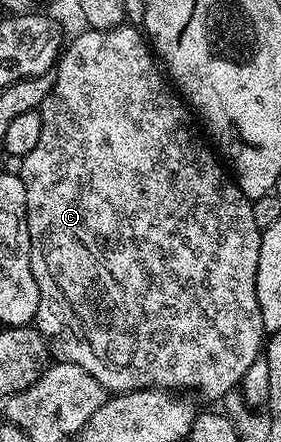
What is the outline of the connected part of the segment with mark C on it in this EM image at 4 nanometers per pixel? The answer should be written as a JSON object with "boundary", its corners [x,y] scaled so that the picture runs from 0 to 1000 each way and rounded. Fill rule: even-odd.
{"boundary":[[[448,52],[423,57],[409,66],[313,63],[306,72],[288,77],[285,84],[260,86],[256,93],[249,86],[246,100],[210,124],[210,136],[189,158],[196,167],[189,206],[174,206],[174,215],[153,226],[149,240],[139,247],[139,258],[146,260],[146,317],[132,324],[132,333],[117,333],[117,342],[103,342],[103,351],[78,355],[82,376],[71,378],[60,394],[96,425],[96,511],[103,514],[103,532],[110,534],[110,602],[117,604],[117,622],[132,631],[132,649],[139,652],[139,692],[132,695],[132,713],[117,729],[121,742],[135,744],[139,756],[167,771],[178,805],[199,819],[228,817],[231,821],[260,821],[274,830],[310,833],[317,848],[331,848],[331,857],[345,857],[345,867],[359,867],[370,880],[391,885],[399,891],[470,889],[491,880],[587,880],[598,885],[680,885],[665,880],[698,880],[715,896],[776,910],[804,889],[826,887],[847,873],[836,869],[847,867],[851,853],[872,851],[904,830],[907,805],[918,799],[925,805],[929,792],[943,781],[936,715],[929,713],[929,695],[915,676],[915,658],[907,656],[929,523],[900,495],[900,457],[854,432],[833,398],[811,385],[808,391],[794,385],[797,367],[772,353],[769,339],[754,330],[751,339],[708,312],[708,301],[694,294],[690,278],[680,276],[680,265],[687,267],[683,249],[658,235],[648,217],[587,181],[584,167],[573,163],[569,149],[544,127],[544,111],[516,90],[512,77],[484,59]],[[246,672],[260,681],[274,681],[274,686],[288,681],[302,690],[302,726],[288,735],[281,731],[260,731],[260,722],[238,726],[238,681],[246,681]],[[317,686],[331,686],[331,713],[310,713]]]}

